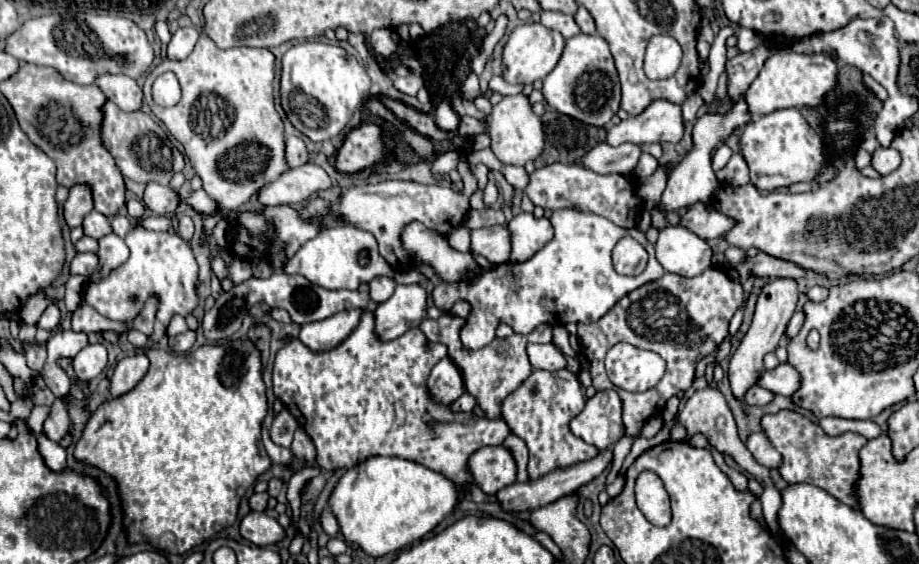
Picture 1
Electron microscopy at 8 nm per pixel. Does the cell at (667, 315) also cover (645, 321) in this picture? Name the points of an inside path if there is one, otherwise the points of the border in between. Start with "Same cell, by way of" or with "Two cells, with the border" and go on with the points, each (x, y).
Same cell, by way of (653, 317)

